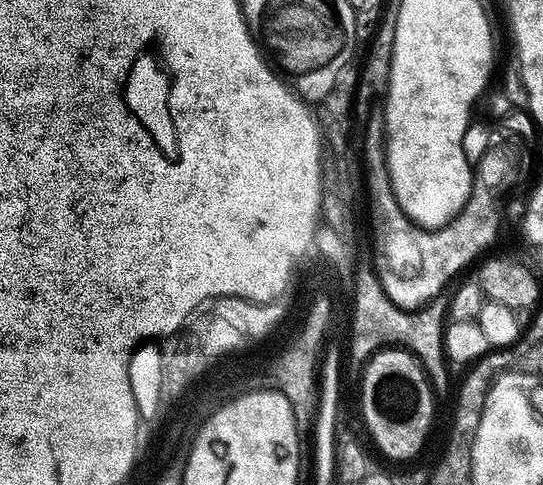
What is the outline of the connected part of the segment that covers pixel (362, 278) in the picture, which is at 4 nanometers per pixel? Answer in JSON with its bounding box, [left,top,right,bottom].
[350,266,446,382]

